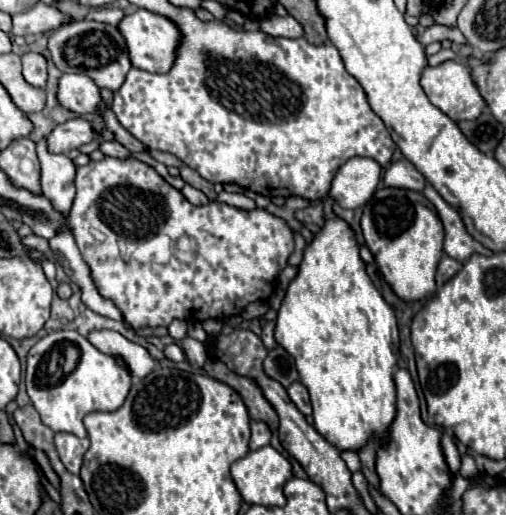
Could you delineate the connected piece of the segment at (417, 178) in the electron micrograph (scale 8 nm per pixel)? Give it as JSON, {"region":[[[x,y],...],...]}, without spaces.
{"region":[[[409,160],[393,162],[383,174],[383,182],[385,182],[385,186],[407,188],[407,190],[415,190],[415,192],[421,192],[427,184],[425,176]]]}

